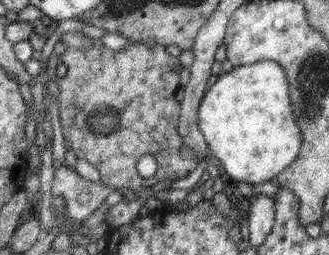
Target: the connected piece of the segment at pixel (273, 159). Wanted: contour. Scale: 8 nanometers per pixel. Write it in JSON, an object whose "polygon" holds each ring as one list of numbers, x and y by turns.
{"polygon":[[259,60,223,72,212,80,205,91,198,108,197,124,211,153,221,162,225,174,233,181,247,182,247,184,271,181,271,178,275,178,299,155,302,132,295,122,289,89,286,70,283,70,278,62]]}

